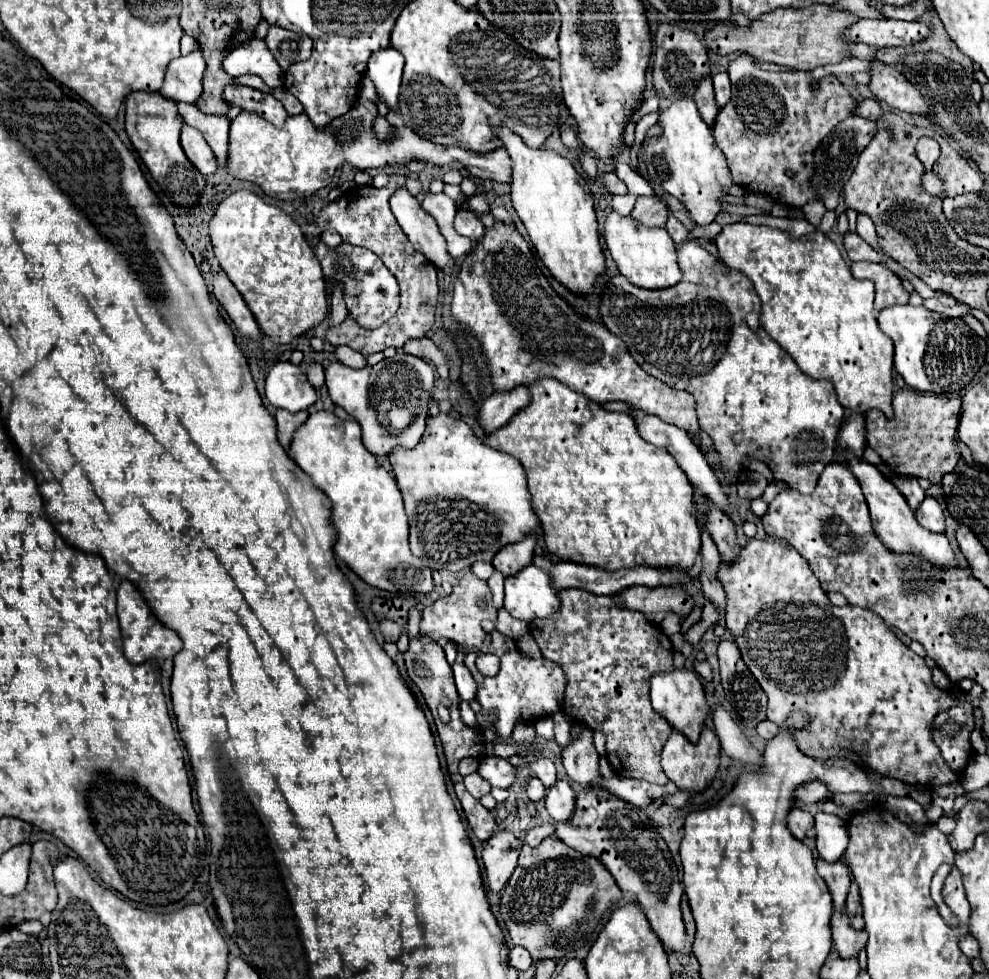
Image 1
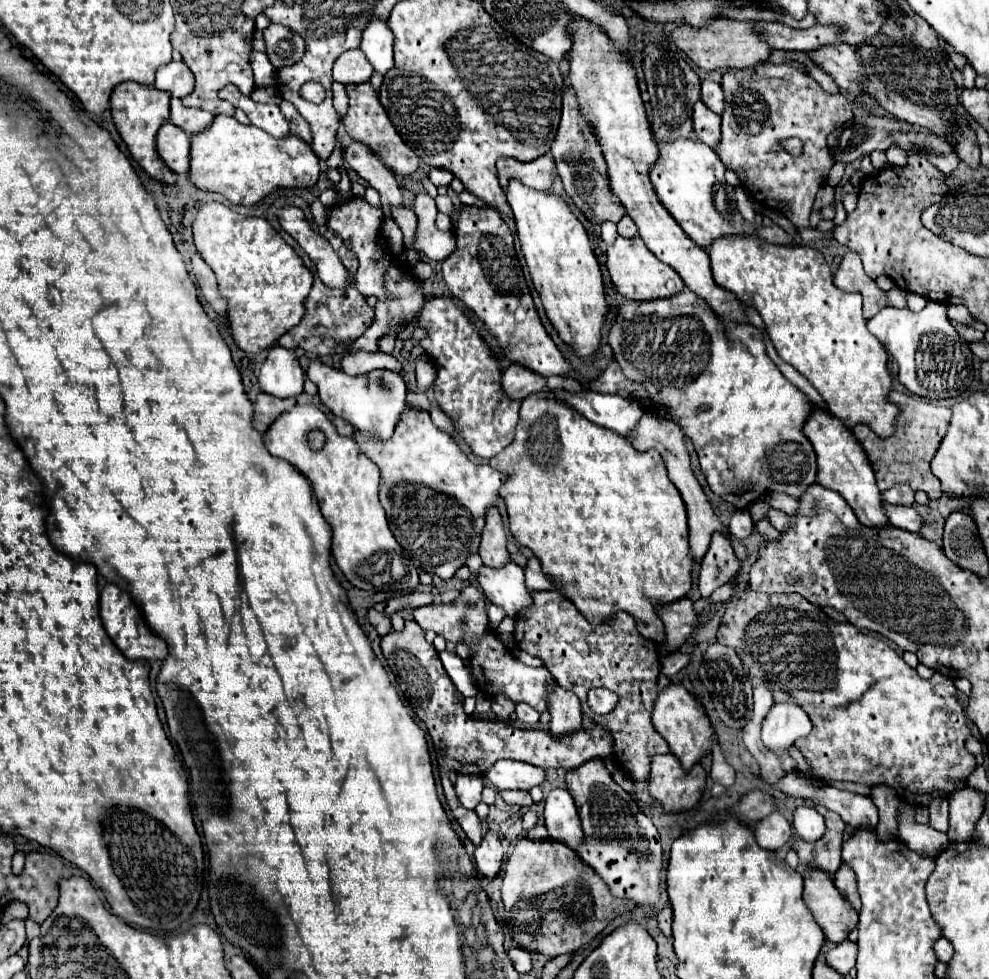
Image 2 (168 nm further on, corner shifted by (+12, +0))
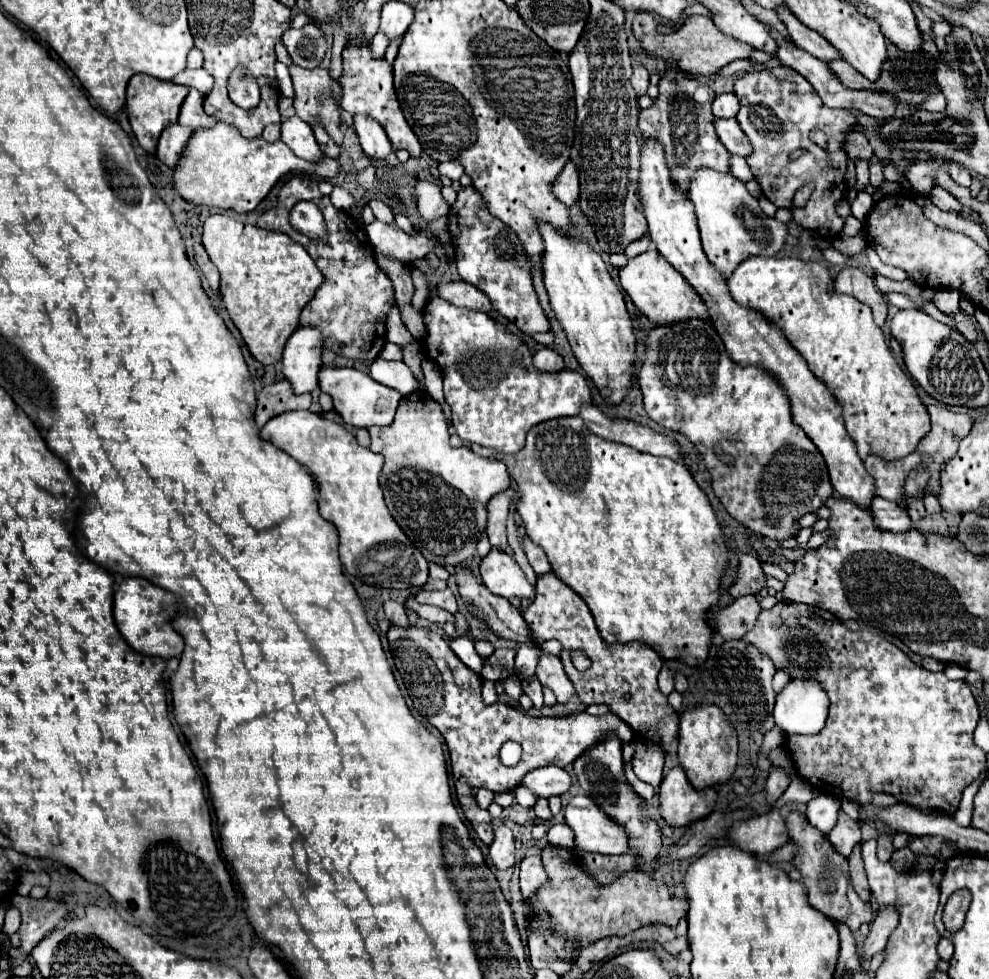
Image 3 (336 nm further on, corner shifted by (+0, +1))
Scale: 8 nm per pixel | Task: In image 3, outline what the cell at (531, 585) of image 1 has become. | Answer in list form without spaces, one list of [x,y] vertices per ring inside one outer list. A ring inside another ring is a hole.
[[[492,548],[480,562],[480,574],[484,586],[504,598],[534,598],[534,586],[528,582],[522,568],[506,552]]]

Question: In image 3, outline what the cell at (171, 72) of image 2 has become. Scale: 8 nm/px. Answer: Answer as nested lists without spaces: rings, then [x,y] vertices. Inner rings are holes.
[[[198,68],[198,70],[184,70],[180,72],[176,78],[172,78],[174,84],[182,84],[182,86],[188,86],[188,88],[196,88],[200,90],[202,94],[208,94],[214,86],[214,80],[212,76],[204,70],[204,68]]]

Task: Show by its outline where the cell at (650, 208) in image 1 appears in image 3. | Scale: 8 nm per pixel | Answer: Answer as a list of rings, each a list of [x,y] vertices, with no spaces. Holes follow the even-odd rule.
[[[650,236],[638,238],[636,242],[630,242],[630,244],[626,246],[626,256],[632,258],[632,256],[636,256],[636,254],[642,254],[642,252],[648,250],[648,248],[650,248]]]

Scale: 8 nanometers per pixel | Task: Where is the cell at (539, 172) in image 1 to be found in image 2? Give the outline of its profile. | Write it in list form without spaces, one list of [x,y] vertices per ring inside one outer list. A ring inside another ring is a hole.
[[[512,179],[506,195],[518,227],[520,247],[544,311],[560,339],[572,347],[580,359],[590,363],[600,349],[608,303],[604,295],[602,273],[596,255],[592,253],[586,229],[570,211],[570,207],[550,191],[532,191],[530,187],[524,187],[520,181]]]

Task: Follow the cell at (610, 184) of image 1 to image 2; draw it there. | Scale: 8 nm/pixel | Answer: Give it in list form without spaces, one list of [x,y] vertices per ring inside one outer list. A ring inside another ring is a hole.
[[[562,59],[558,63],[558,67],[560,67],[560,73],[564,77],[564,95],[562,95],[562,119],[560,119],[556,139],[552,143],[552,155],[554,155],[554,161],[556,161],[558,175],[564,183],[564,191],[592,225],[602,225],[604,221],[618,223],[626,215],[626,211],[624,211],[624,205],[610,191],[608,171],[606,171],[606,161],[604,161],[602,149],[596,141],[592,125],[580,113],[576,91],[572,89],[570,79],[568,79],[570,59]]]

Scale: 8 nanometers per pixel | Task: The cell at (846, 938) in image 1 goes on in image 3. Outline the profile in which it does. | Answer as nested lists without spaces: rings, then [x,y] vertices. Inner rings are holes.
[[[790,814],[788,820],[788,832],[792,842],[798,844],[798,852],[794,856],[794,866],[800,868],[802,872],[802,880],[808,888],[808,902],[812,908],[820,910],[822,914],[826,914],[830,920],[834,922],[844,922],[852,932],[858,932],[860,924],[864,922],[872,922],[874,914],[872,914],[872,906],[868,902],[862,902],[858,898],[858,894],[854,892],[850,878],[848,878],[848,860],[842,858],[832,846],[830,842],[826,842],[824,834],[818,832],[816,828],[812,828],[806,818],[802,818],[800,814]]]

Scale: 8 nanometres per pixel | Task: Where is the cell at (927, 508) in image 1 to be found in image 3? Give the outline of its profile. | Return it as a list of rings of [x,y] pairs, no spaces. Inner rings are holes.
[[[876,498],[872,502],[872,516],[876,520],[876,526],[882,530],[906,532],[912,528],[912,520],[910,520],[906,508],[902,508],[896,502],[888,502],[884,498]]]

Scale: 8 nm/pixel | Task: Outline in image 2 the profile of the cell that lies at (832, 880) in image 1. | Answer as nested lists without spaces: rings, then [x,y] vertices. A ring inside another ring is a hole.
[[[814,805],[814,807],[826,819],[826,833],[822,835],[822,839],[814,841],[814,843],[810,843],[810,841],[792,843],[790,849],[794,849],[798,853],[800,863],[820,867],[822,871],[834,875],[838,871],[838,867],[842,865],[840,851],[842,851],[842,837],[844,837],[846,823],[842,821],[842,817],[838,813],[826,809],[824,805]]]

